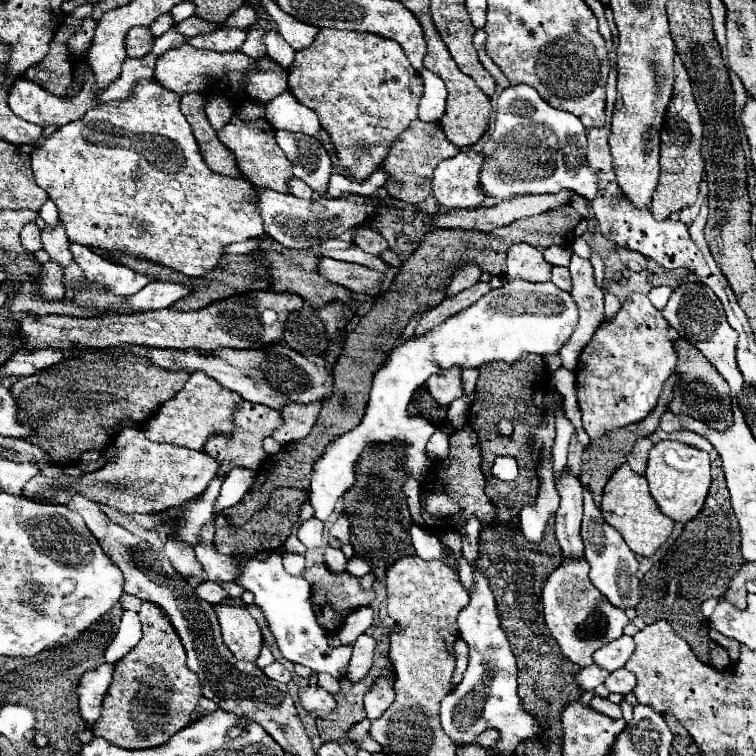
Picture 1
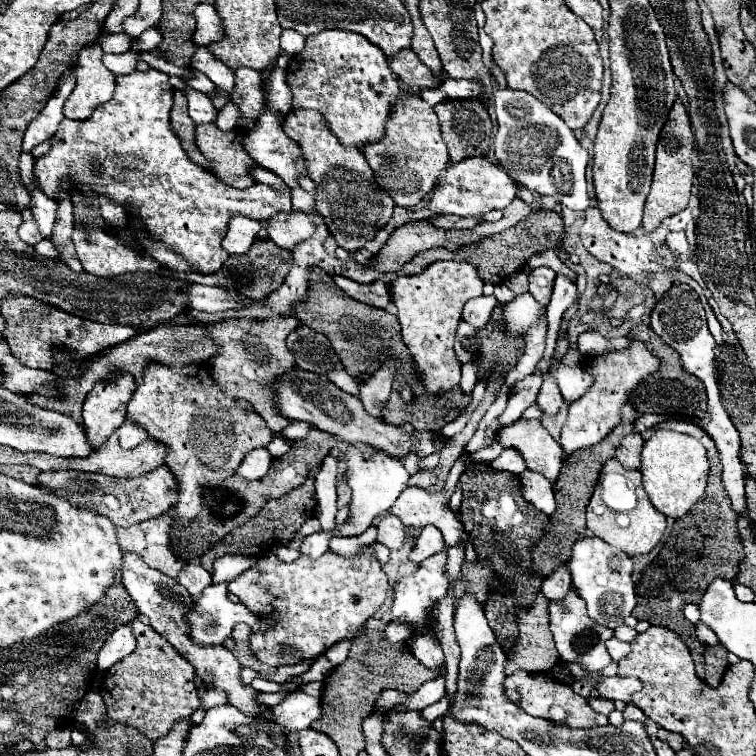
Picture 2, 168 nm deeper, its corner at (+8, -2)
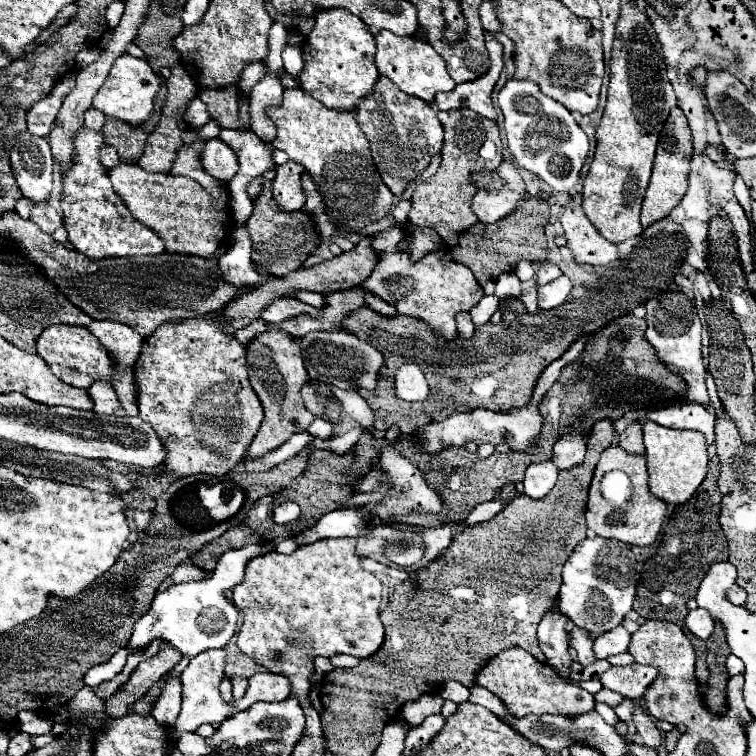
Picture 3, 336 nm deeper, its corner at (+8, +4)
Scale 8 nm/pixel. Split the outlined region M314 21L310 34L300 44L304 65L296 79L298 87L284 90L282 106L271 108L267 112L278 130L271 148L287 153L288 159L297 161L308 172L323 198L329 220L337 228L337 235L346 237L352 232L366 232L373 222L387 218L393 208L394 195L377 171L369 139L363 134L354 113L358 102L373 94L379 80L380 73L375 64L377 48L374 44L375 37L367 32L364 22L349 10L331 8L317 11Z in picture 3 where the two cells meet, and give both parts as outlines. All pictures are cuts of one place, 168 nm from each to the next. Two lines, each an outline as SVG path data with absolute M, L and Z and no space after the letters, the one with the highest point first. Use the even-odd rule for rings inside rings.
M331 8L331 10L321 10L316 12L315 24L300 44L304 65L301 73L298 73L298 87L305 94L315 98L330 110L339 112L354 112L357 104L363 98L373 94L380 73L375 64L375 54L377 51L374 44L375 37L365 29L365 24L361 18L351 14L349 10L342 8Z
M297 87L284 90L282 106L271 108L267 114L278 130L271 148L287 153L288 159L297 161L308 172L323 198L329 220L337 228L337 235L364 233L373 222L389 216L394 195L377 171L369 139L359 127L354 112L330 110Z

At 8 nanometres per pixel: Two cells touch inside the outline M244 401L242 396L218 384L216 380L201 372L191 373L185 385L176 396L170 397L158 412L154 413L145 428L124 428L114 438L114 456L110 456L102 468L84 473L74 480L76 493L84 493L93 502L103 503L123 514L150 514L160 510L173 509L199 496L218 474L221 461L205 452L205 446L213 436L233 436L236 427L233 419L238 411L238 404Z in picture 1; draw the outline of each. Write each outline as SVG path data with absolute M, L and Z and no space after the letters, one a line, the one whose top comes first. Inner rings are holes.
M194 372L176 396L170 397L161 405L158 412L154 413L143 431L151 442L175 444L204 451L213 436L233 436L236 430L233 419L241 401L244 399L237 392L221 386L210 376Z
M124 428L114 438L114 456L110 456L102 468L94 472L84 473L80 479L74 480L76 493L84 493L93 502L103 503L123 514L150 514L160 510L173 509L199 496L209 485L210 480L218 474L221 461L205 451L199 451L186 446L151 442L142 429Z

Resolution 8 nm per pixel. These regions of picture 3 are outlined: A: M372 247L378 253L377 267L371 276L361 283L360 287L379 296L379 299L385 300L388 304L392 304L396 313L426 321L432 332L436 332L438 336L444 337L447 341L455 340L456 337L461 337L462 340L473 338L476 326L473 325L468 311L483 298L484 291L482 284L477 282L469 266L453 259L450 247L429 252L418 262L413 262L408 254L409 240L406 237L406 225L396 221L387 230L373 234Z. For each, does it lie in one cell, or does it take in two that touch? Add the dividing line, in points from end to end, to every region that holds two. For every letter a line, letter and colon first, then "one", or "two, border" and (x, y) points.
A: two, border (467, 311), (462, 310), (455, 316), (455, 327), (458, 336)

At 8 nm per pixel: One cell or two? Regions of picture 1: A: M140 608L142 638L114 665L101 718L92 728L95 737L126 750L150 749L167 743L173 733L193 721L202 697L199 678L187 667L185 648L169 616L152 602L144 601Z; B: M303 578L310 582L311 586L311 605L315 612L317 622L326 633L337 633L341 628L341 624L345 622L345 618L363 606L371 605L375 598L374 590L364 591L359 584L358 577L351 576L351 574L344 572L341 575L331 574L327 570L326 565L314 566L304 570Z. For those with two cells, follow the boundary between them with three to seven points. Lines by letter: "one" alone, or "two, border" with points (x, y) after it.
A: one
B: one

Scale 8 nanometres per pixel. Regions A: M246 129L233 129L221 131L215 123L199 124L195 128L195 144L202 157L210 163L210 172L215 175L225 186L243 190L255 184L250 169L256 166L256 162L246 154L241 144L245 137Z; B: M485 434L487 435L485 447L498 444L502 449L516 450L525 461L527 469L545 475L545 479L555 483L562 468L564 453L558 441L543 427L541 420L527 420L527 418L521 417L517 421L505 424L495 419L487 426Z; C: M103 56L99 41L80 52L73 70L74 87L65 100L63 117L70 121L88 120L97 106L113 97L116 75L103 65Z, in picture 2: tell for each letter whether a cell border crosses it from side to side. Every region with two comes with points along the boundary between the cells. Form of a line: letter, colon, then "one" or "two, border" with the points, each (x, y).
A: one
B: one
C: one

